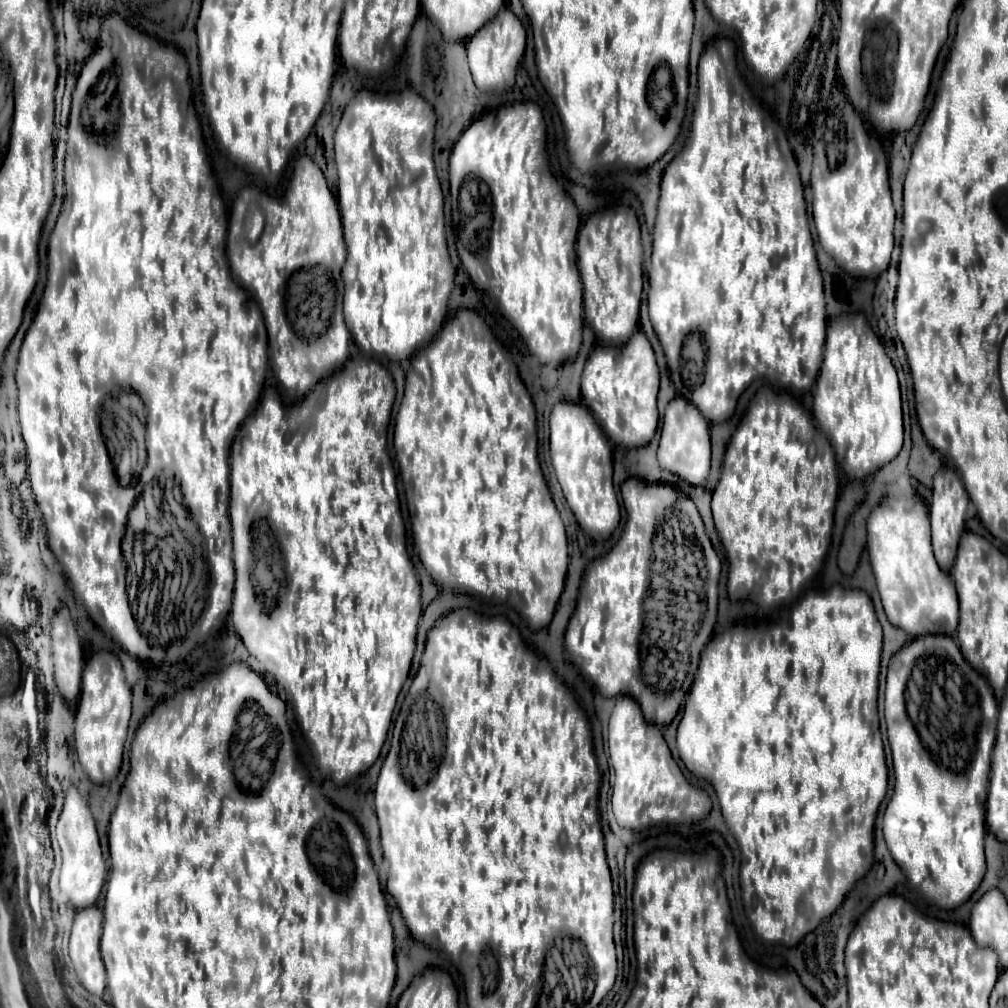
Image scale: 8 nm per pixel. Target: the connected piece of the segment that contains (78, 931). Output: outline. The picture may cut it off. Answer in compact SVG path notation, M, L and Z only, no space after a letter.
M97 906L79 910L69 940L69 956L77 980L93 996L103 996L105 992L105 966L99 950L101 926L103 912Z

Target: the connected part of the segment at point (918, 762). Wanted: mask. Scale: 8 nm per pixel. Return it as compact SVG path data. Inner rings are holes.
M929 634L915 638L913 642L905 644L889 662L885 720L887 738L893 752L895 788L893 798L885 808L883 834L893 860L903 870L909 884L919 890L927 902L943 910L955 910L957 906L965 904L979 888L987 870L983 850L987 834L985 800L997 712L999 708L987 680L963 660L957 644L949 636Z

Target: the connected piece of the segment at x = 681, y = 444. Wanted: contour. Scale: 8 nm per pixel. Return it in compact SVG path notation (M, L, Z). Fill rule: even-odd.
M675 398L669 402L663 418L661 440L657 448L657 462L661 470L669 470L679 480L691 486L703 486L709 476L711 444L709 444L709 422L699 414L699 410L685 398Z

